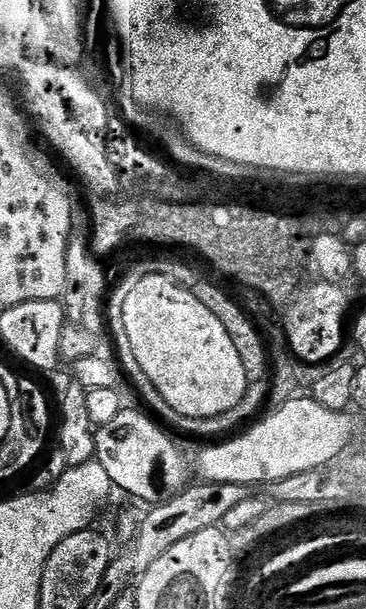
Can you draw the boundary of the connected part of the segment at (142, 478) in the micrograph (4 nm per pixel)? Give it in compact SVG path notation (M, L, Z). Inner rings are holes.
M129 407L124 408L105 430L96 430L96 456L107 477L111 478L114 488L149 504L160 500L156 479L169 487L170 494L177 494L190 484L191 463L182 451L171 441L169 434L146 412Z

